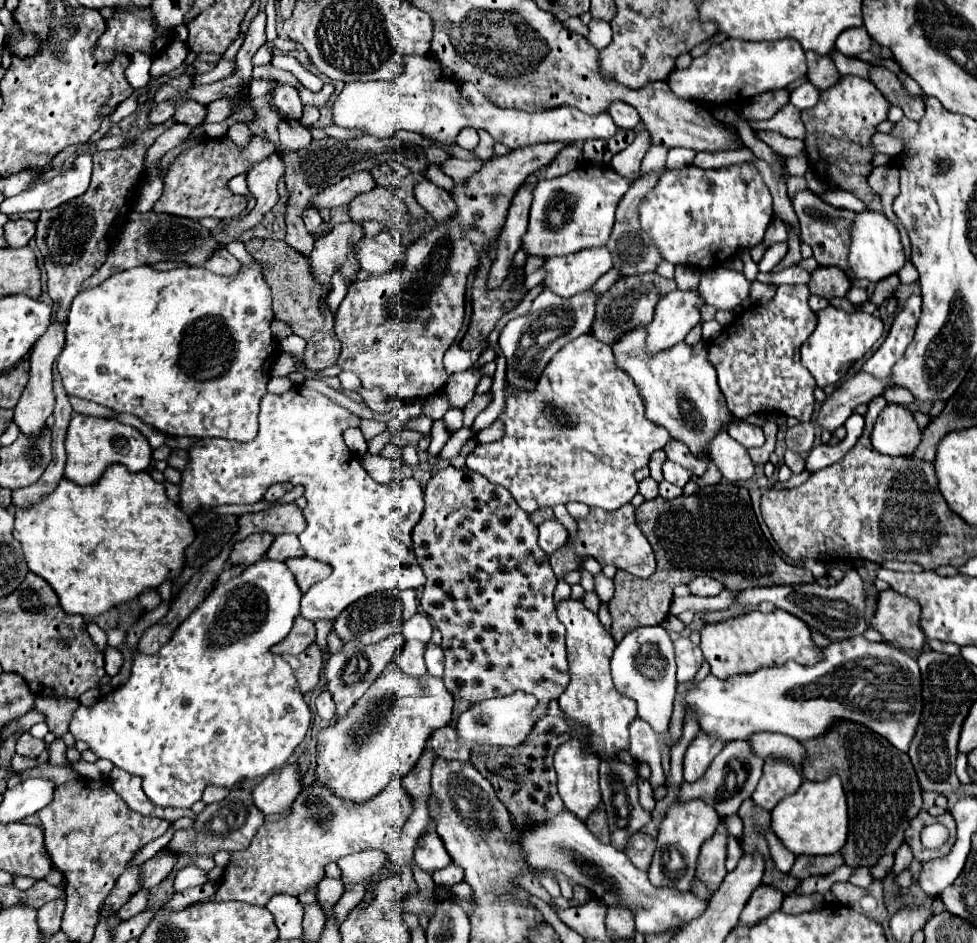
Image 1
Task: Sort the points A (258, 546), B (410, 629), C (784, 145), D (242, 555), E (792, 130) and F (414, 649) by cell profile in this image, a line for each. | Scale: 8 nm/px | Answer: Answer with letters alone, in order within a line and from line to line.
A D
B
C
E
F

